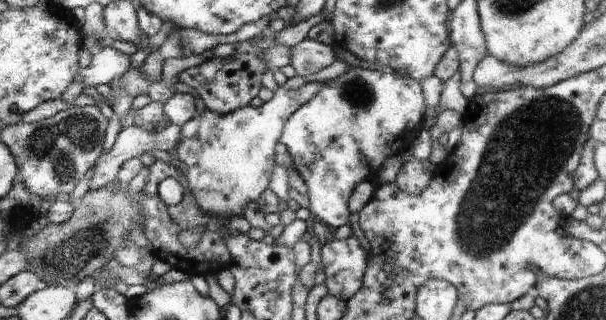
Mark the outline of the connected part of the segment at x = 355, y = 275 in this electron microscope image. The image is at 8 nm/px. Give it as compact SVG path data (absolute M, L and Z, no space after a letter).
M355 236L347 240L331 240L321 248L325 286L330 296L349 301L363 286L363 276L367 268L368 252L359 244Z

